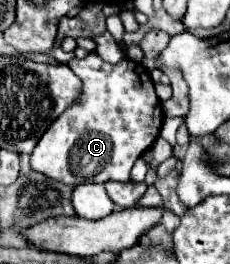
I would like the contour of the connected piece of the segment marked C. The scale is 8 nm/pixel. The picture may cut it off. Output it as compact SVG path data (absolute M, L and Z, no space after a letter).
M95 51L89 53L85 59L73 57L67 65L81 79L81 95L43 133L31 153L31 167L69 187L77 187L81 183L105 183L109 179L127 181L133 163L155 143L165 119L149 71L145 67L139 67L141 63L127 59L121 59L115 65L105 63Z

